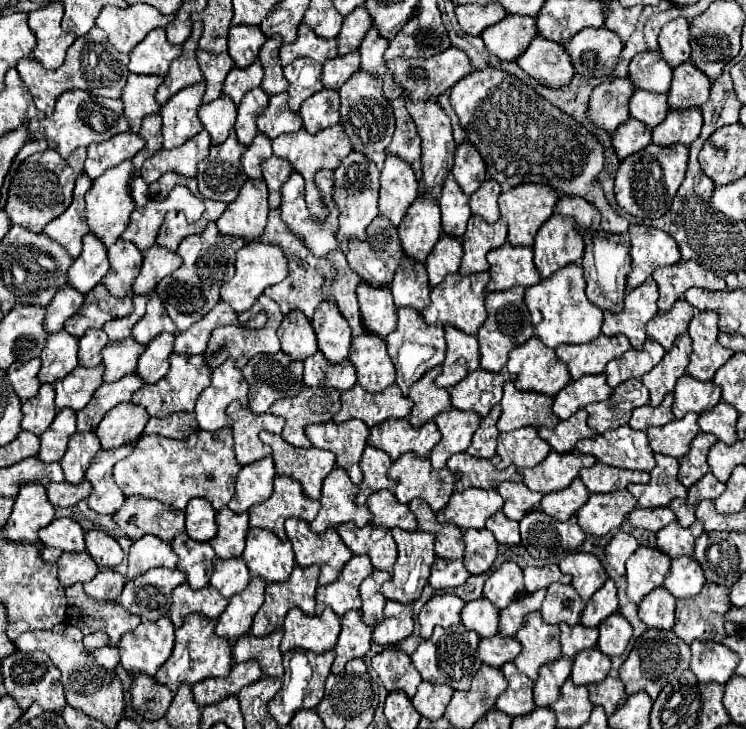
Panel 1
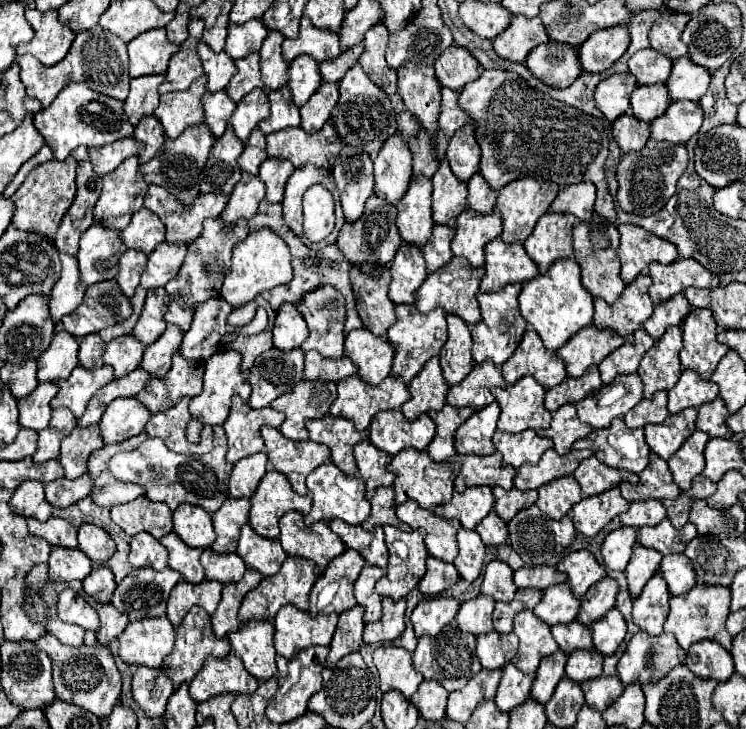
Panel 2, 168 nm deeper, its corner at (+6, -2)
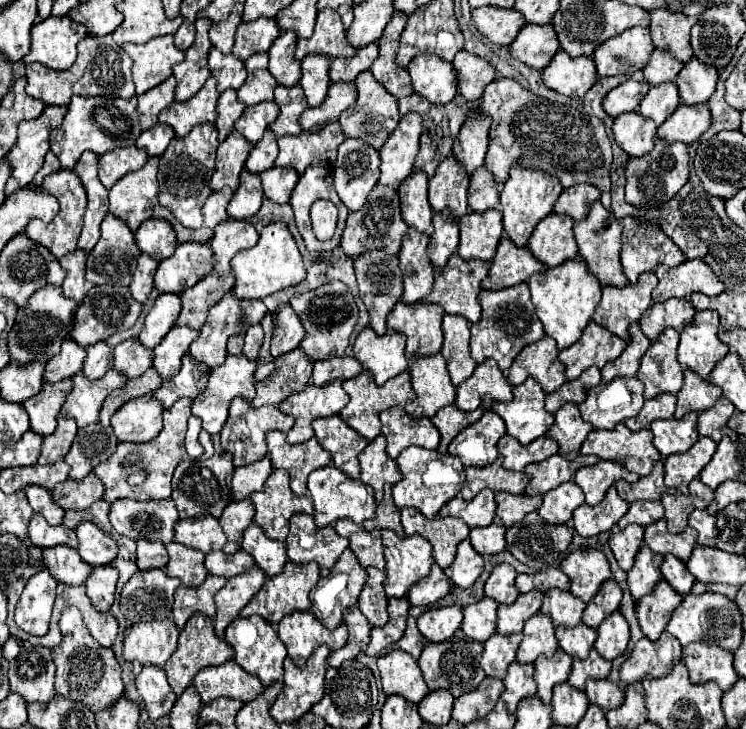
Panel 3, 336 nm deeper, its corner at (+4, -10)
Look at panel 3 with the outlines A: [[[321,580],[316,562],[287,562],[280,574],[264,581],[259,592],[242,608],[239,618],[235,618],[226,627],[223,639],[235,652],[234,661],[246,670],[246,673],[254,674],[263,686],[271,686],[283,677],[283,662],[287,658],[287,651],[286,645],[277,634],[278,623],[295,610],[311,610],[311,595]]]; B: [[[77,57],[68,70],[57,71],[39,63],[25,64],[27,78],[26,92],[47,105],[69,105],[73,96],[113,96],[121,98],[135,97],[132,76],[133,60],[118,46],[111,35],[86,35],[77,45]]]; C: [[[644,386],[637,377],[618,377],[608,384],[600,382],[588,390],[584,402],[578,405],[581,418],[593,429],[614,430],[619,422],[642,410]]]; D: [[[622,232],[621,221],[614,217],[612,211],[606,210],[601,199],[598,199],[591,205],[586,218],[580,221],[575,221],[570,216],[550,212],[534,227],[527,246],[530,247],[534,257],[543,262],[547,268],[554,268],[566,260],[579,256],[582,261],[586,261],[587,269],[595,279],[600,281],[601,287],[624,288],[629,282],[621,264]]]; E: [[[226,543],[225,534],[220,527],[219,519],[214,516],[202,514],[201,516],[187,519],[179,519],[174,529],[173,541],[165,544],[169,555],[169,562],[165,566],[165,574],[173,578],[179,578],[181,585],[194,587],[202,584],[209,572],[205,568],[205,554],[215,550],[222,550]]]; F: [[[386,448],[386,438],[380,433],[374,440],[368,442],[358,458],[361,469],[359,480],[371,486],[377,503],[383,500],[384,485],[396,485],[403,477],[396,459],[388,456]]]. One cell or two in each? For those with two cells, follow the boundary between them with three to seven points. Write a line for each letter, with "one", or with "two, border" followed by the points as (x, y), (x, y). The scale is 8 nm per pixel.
A: two, border (239, 617), (256, 614), (263, 617), (275, 628)
B: one
C: one
D: two, border (575, 221), (572, 226), (572, 232), (578, 255)
E: two, border (172, 541), (199, 549), (204, 555)
F: one

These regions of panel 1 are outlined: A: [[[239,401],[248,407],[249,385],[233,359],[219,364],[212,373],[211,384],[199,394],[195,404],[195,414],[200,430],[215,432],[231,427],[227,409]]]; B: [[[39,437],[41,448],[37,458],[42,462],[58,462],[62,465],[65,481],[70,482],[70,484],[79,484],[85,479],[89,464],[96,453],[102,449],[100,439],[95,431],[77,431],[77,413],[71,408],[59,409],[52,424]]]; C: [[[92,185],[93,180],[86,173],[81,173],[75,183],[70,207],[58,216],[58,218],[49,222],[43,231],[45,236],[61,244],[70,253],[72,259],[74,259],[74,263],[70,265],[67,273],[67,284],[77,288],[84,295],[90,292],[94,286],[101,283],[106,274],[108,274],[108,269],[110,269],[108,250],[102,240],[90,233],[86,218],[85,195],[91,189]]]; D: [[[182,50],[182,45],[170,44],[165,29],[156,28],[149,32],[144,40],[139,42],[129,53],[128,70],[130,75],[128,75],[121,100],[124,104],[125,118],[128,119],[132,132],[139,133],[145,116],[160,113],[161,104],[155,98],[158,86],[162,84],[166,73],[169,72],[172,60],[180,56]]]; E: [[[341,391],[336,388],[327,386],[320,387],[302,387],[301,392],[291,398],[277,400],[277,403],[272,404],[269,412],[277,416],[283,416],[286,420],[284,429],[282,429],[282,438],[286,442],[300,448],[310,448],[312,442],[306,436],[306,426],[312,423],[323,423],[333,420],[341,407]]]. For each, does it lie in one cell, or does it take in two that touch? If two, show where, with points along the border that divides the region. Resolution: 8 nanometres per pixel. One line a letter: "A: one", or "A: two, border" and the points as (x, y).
A: one
B: two, border (77, 431), (67, 441), (66, 449), (61, 460), (58, 462)
C: two, border (89, 233), (81, 239), (82, 249), (74, 259)
D: two, border (130, 73), (155, 74), (163, 77)
E: one

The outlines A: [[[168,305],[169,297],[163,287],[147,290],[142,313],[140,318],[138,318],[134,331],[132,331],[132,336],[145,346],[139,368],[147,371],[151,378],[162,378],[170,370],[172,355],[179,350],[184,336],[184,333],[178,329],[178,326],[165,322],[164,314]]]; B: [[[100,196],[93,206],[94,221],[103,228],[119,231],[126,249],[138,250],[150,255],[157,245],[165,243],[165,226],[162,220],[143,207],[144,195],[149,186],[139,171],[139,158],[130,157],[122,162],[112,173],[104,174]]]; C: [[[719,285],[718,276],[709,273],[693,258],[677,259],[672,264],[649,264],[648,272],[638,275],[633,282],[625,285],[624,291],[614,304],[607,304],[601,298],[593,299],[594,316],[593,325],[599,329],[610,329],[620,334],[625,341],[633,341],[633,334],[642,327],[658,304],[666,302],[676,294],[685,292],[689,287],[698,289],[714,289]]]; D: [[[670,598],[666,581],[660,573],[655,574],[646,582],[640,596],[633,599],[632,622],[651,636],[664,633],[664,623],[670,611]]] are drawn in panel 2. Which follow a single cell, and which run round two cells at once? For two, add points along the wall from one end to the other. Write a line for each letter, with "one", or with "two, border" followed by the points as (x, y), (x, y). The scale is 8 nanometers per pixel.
A: two, border (167, 323), (161, 334), (145, 347)
B: two, border (142, 208), (137, 210), (130, 217), (128, 223), (119, 231)
C: two, border (648, 272), (651, 280), (647, 289), (648, 297), (654, 307)
D: one

